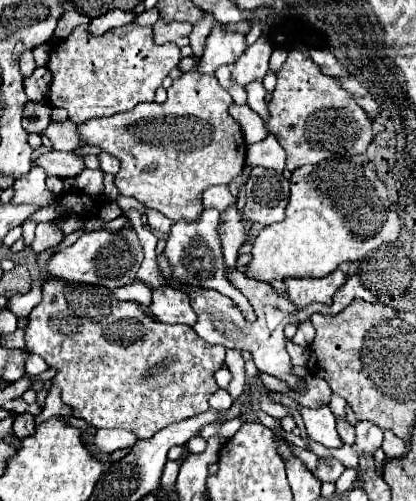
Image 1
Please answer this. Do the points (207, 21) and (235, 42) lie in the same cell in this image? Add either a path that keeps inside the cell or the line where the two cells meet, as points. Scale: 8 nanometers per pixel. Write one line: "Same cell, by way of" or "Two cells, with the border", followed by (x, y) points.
Two cells, with the border (200, 58), (203, 56), (206, 40), (208, 39), (209, 33), (212, 31), (213, 25), (216, 22)

